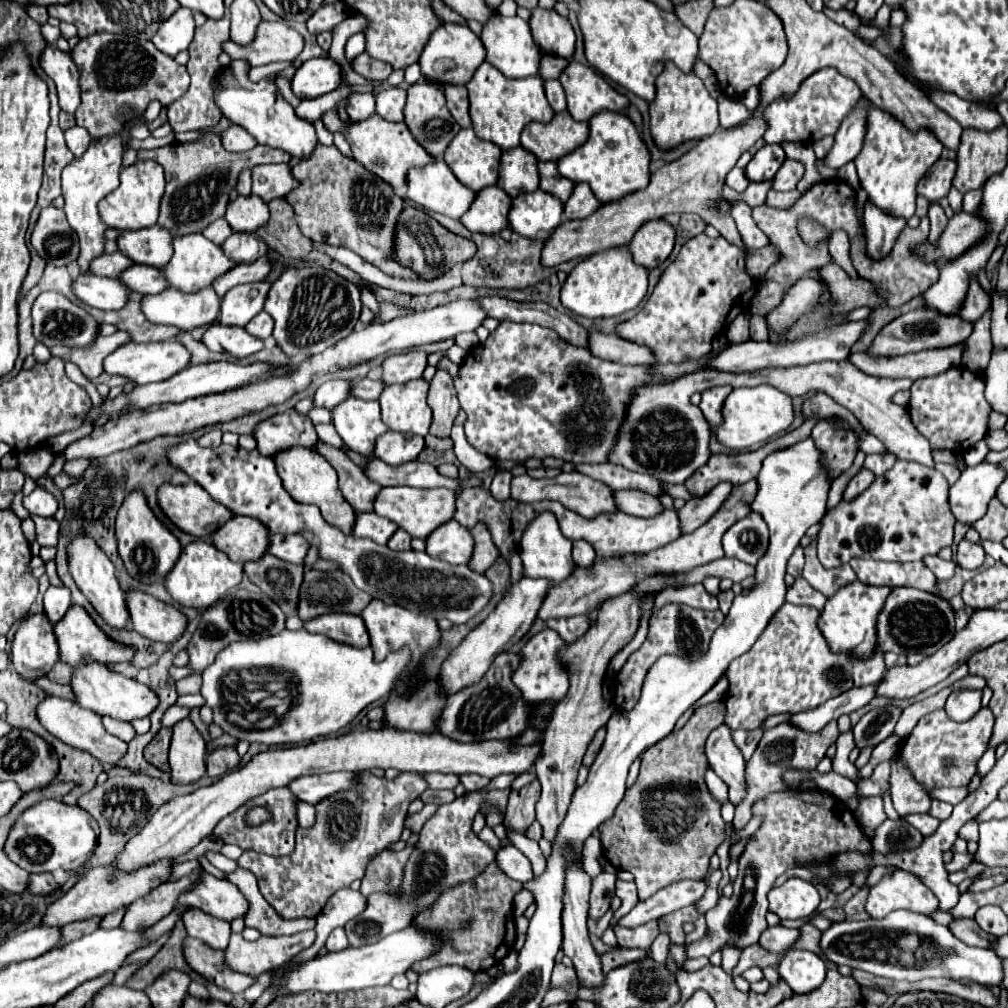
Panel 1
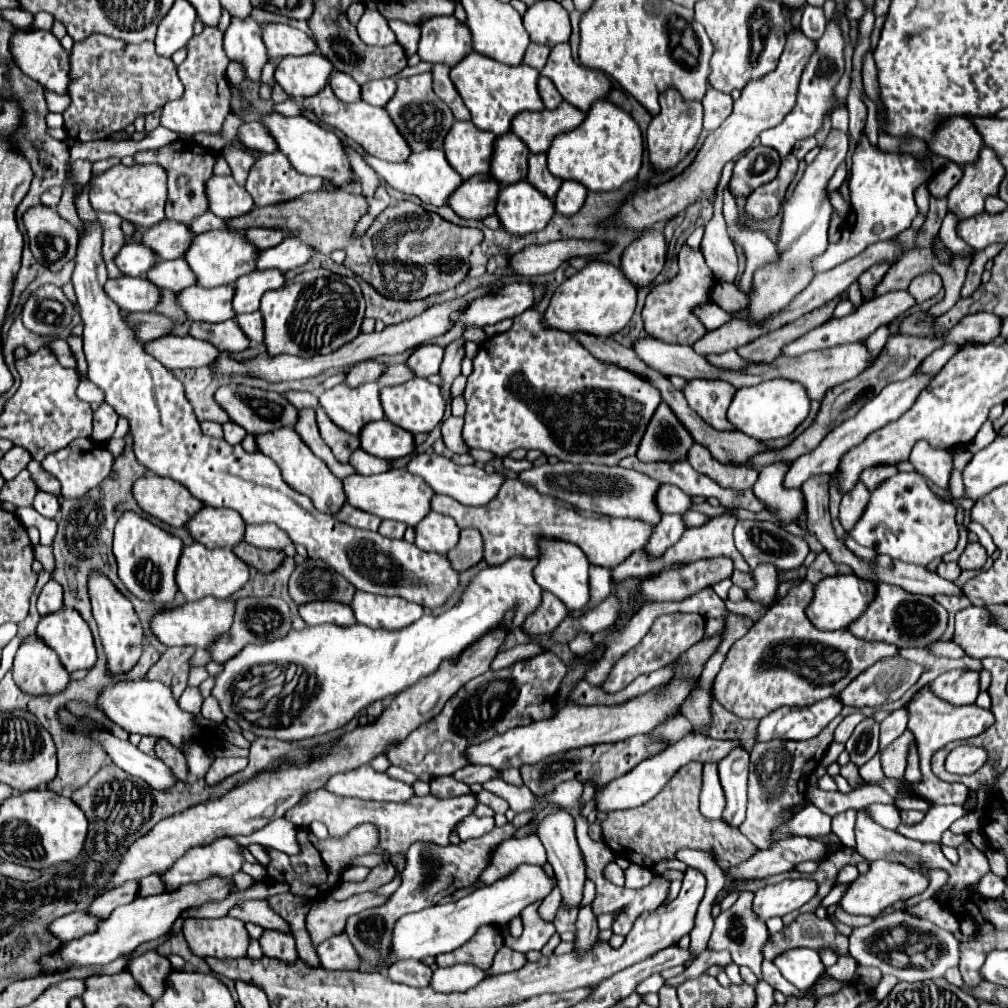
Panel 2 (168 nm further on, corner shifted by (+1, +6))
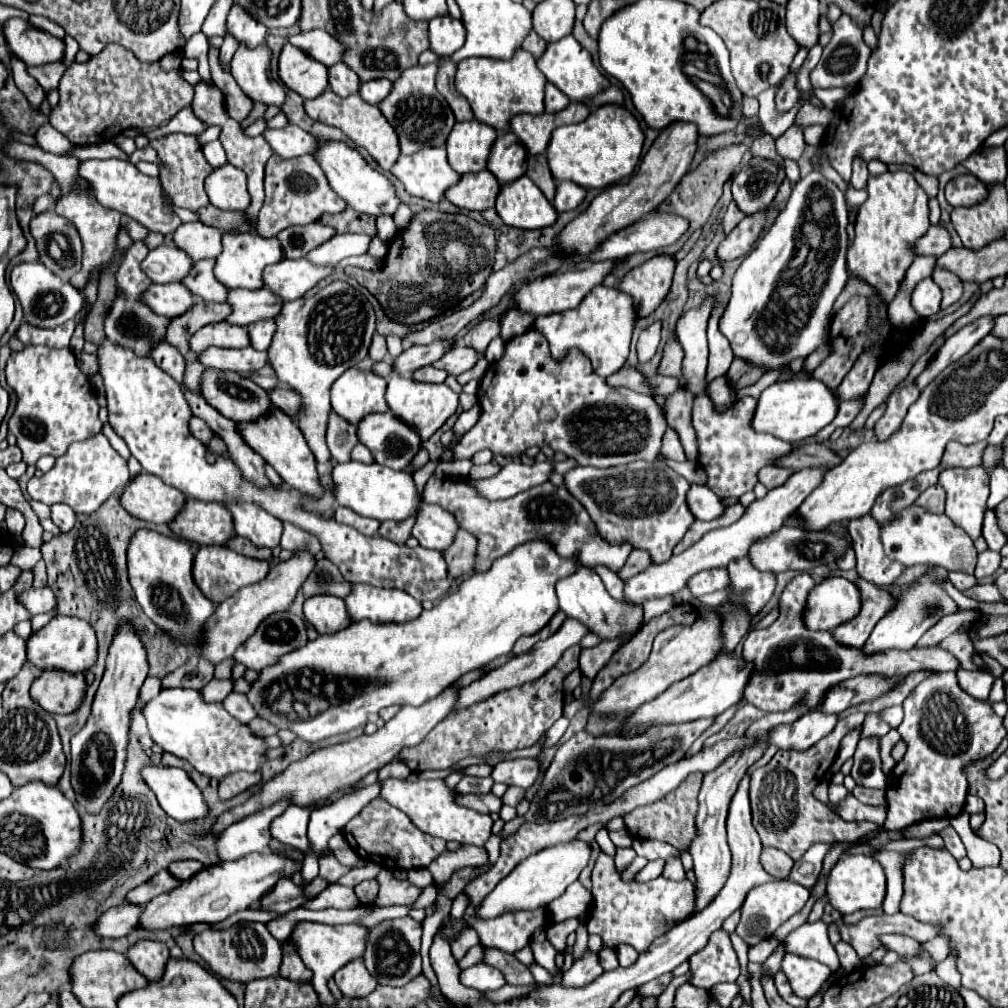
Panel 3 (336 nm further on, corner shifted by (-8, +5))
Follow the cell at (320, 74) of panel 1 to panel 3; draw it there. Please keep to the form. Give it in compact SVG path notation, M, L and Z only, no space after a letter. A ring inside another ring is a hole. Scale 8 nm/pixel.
M285 43L281 49L277 73L279 79L303 99L313 99L327 87L327 67L291 43Z

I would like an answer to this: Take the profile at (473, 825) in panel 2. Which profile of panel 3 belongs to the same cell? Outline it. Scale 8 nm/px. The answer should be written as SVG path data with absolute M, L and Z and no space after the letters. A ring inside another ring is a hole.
M387 779L383 781L381 797L385 797L391 805L399 807L417 829L425 831L431 837L441 837L445 841L457 841L461 845L477 845L483 847L491 835L491 817L477 813L475 809L463 807L457 803L457 791L447 787L443 779L433 781L403 781L403 779Z

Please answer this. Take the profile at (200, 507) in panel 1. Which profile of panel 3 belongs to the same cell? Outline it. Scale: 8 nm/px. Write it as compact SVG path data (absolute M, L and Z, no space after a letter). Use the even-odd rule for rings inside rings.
M149 473L135 475L119 497L121 507L141 521L169 523L183 507L183 493Z

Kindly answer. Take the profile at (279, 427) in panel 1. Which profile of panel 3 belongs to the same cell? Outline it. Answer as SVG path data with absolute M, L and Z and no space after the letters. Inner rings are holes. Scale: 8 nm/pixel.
M205 369L199 391L213 409L233 421L257 419L273 407L265 389L233 371Z

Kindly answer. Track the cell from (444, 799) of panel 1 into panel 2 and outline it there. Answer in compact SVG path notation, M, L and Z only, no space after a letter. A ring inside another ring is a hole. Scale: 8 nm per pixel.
M440 776L430 782L430 794L434 798L452 798L452 796L470 794L470 788L462 782L456 782L452 776Z

